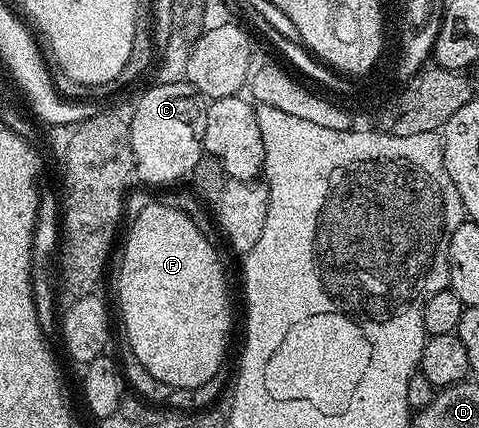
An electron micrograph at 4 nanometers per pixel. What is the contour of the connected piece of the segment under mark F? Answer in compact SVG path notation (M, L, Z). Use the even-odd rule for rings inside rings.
M159 202L156 208L147 204L136 214L123 244L123 261L119 264L119 316L127 335L126 347L160 385L169 388L201 386L225 364L227 339L231 336L231 300L227 297L223 264L207 239L208 233L198 231L185 213Z

